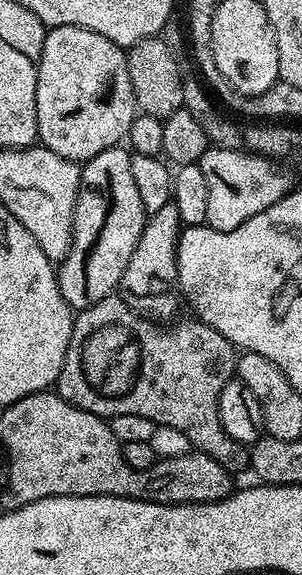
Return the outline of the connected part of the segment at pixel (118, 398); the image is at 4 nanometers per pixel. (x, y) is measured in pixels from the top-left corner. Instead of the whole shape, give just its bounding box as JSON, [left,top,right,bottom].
[56,294,250,474]

